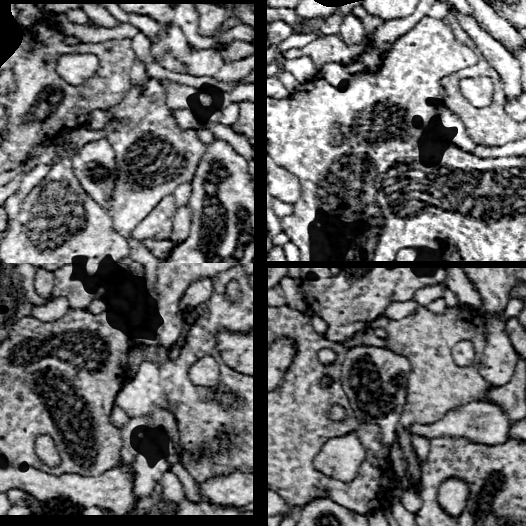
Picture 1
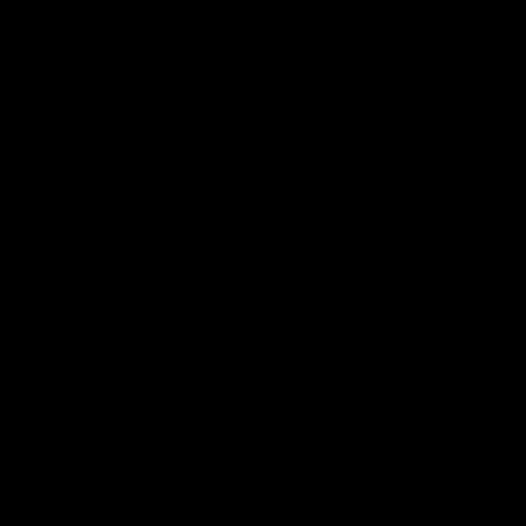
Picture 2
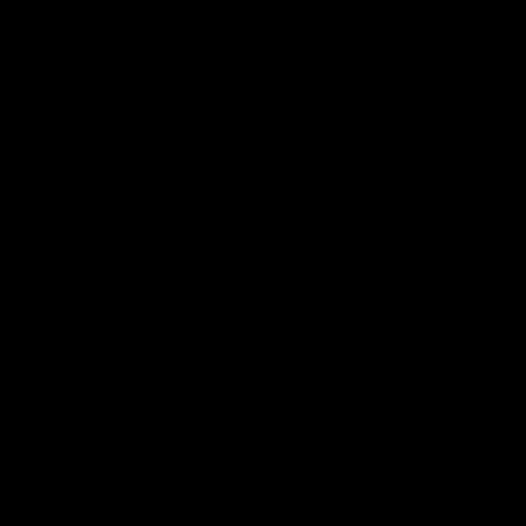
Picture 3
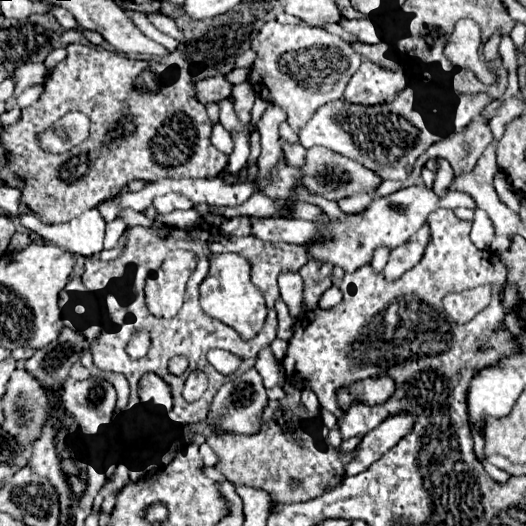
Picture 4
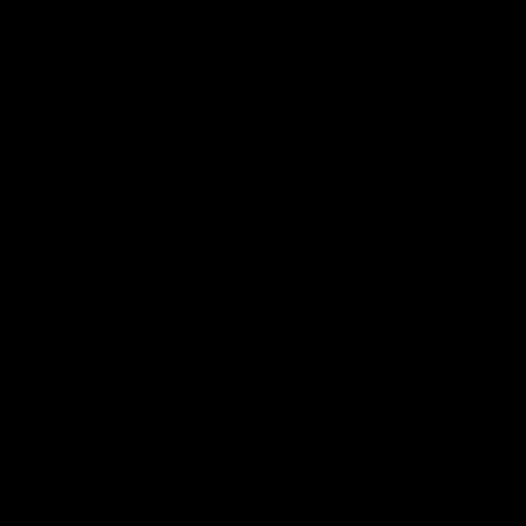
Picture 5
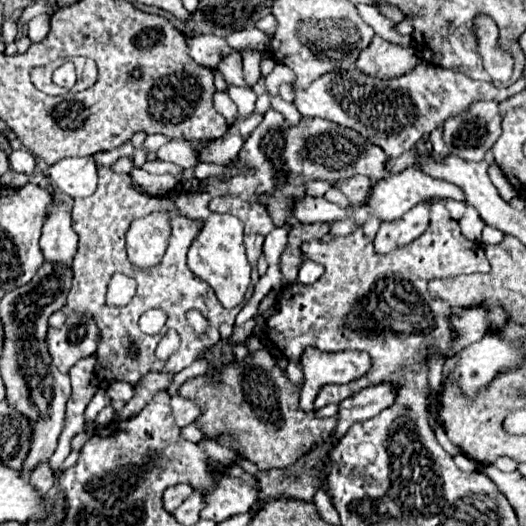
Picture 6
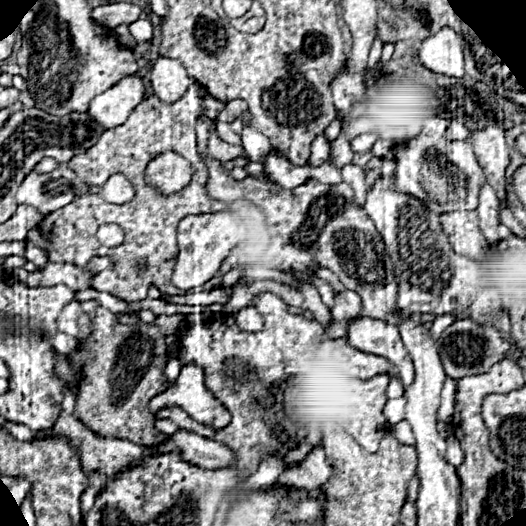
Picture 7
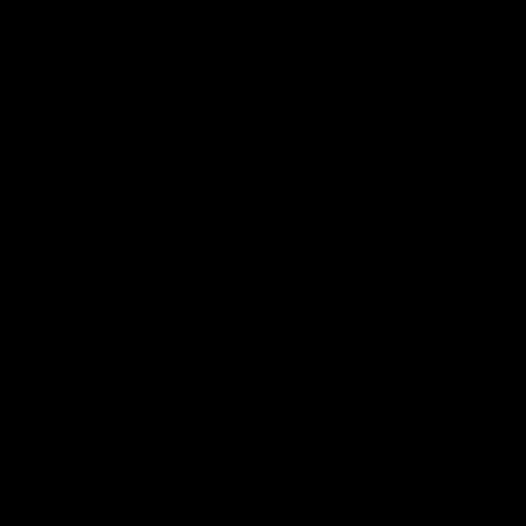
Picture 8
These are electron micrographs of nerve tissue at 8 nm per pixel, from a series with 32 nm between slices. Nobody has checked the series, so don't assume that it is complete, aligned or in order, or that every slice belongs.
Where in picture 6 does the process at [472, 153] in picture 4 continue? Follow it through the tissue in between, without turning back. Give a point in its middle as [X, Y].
[470, 136]

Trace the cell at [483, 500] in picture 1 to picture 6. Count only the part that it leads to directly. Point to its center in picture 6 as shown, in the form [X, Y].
[115, 514]

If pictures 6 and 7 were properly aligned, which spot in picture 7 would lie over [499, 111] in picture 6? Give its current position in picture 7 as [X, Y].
[499, 354]

